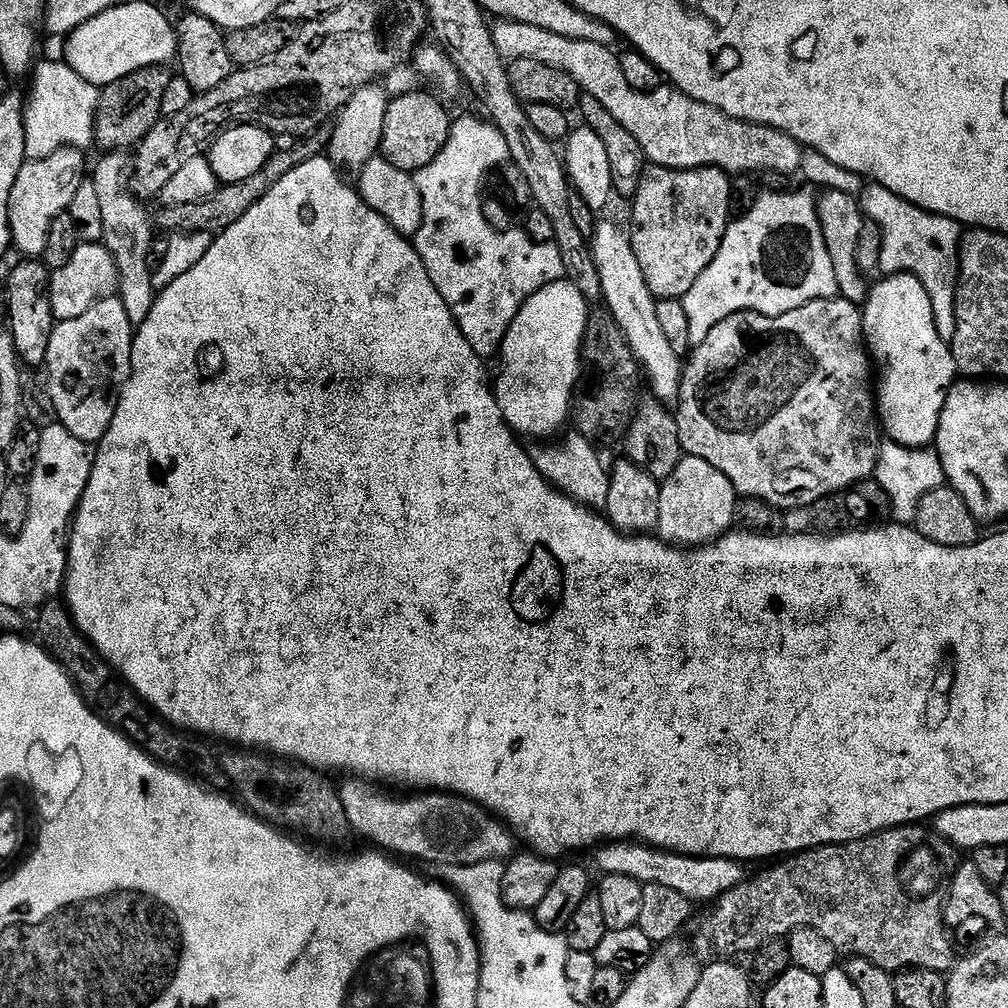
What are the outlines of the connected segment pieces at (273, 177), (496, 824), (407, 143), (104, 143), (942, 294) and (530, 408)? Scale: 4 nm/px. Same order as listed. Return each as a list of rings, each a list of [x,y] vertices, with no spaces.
[[[296,146],[290,151],[283,150],[283,148],[277,149],[266,166],[254,174],[253,178],[246,178],[243,182],[223,184],[212,195],[200,201],[161,207],[161,211],[157,211],[155,215],[155,223],[159,229],[166,232],[208,231],[219,234],[232,226],[234,222],[238,222],[239,218],[246,214],[251,206],[257,204],[275,186],[277,181],[289,173],[292,168],[301,164],[304,159],[306,159],[306,151],[304,152],[300,146]]]
[[[367,779],[345,780],[348,781],[339,785],[338,791],[344,807],[344,818],[351,831],[361,832],[385,853],[409,861],[425,860],[435,866],[463,866],[487,860],[504,862],[517,851],[515,848],[518,840],[513,829],[503,819],[495,820],[492,817],[495,815],[485,805],[476,804],[464,796],[435,790],[423,794],[404,794],[408,796],[387,796],[384,792],[375,792],[372,789],[375,787]]]
[[[408,92],[405,96],[393,95],[388,101],[386,126],[382,130],[380,152],[384,159],[403,172],[415,174],[419,168],[430,166],[446,146],[452,129],[453,117],[432,96],[424,92]]]
[[[152,64],[138,70],[113,84],[103,85],[100,101],[96,107],[95,147],[105,153],[128,150],[140,143],[160,119],[162,97],[166,86],[170,86],[174,72],[171,67]]]
[[[872,182],[869,185],[864,196],[862,195],[862,211],[865,217],[881,227],[884,245],[881,248],[880,263],[883,271],[895,274],[907,270],[924,283],[930,294],[934,322],[940,327],[940,336],[951,341],[956,329],[956,283],[960,277],[961,225],[949,216],[928,212],[917,204],[903,200],[885,184]]]
[[[567,278],[563,280],[554,280],[550,284],[545,284],[543,288],[537,290],[529,300],[518,310],[518,314],[514,318],[514,322],[509,326],[508,333],[504,336],[504,343],[500,345],[498,359],[500,359],[500,373],[494,376],[494,391],[496,401],[502,410],[502,414],[506,418],[509,428],[513,432],[524,436],[552,436],[564,423],[569,423],[570,413],[574,408],[574,393],[577,391],[576,379],[582,376],[582,349],[584,347],[584,335],[586,334],[586,326],[588,325],[588,317],[590,315],[589,301],[585,300],[578,290],[578,286],[571,284]]]

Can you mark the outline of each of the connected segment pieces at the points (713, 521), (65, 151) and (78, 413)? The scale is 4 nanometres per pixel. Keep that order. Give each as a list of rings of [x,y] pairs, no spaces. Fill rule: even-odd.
[[[684,454],[674,466],[674,474],[660,485],[658,514],[661,539],[677,546],[703,546],[719,540],[733,527],[738,516],[738,493],[718,466],[710,466],[706,458]]]
[[[59,148],[50,154],[50,158],[28,160],[18,170],[18,182],[14,182],[14,190],[10,190],[10,230],[15,251],[24,253],[28,258],[43,257],[46,250],[46,238],[50,234],[50,226],[54,218],[67,213],[78,186],[86,178],[84,172],[85,153],[78,148]]]
[[[116,296],[98,301],[86,314],[57,323],[52,329],[46,369],[50,398],[54,398],[56,420],[74,438],[96,446],[110,430],[120,389],[132,373],[132,337],[134,326],[126,318],[126,306]]]

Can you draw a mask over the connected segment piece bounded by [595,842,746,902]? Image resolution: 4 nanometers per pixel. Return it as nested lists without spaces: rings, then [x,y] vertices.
[[[608,842],[596,854],[596,864],[601,868],[601,873],[629,876],[643,885],[670,886],[670,890],[678,890],[678,894],[693,902],[715,902],[724,893],[740,887],[746,880],[745,865],[741,861],[713,856],[684,856],[681,852],[669,852],[639,842]]]

